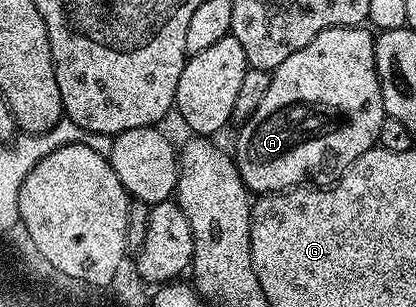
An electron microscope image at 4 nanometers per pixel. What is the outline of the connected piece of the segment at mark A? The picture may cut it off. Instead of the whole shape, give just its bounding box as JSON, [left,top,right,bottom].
[234,25,386,195]

